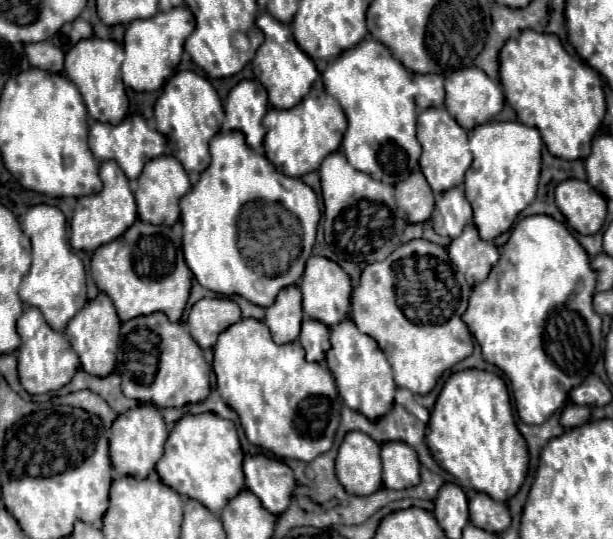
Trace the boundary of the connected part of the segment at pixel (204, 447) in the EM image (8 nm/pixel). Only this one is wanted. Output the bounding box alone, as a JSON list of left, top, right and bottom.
[157,414,245,514]

